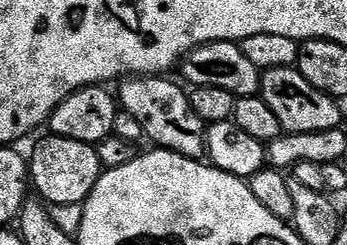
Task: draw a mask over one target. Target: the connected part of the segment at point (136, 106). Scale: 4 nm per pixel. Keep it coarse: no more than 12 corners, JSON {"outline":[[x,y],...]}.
{"outline":[[163,75],[118,84],[122,110],[156,148],[202,160],[207,129]]}

